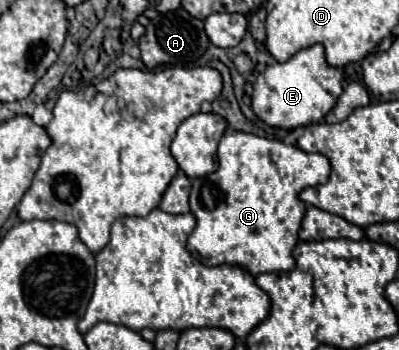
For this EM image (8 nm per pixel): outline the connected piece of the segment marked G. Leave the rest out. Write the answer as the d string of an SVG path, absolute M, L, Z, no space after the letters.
M242 131L224 133L216 155L218 169L192 181L190 211L196 217L196 227L188 237L188 251L192 255L198 253L210 265L238 265L252 277L268 271L290 271L296 265L292 247L298 243L298 229L306 211L298 193L306 187L326 183L330 161L320 153L306 153L294 145L284 145L278 139L264 139Z

